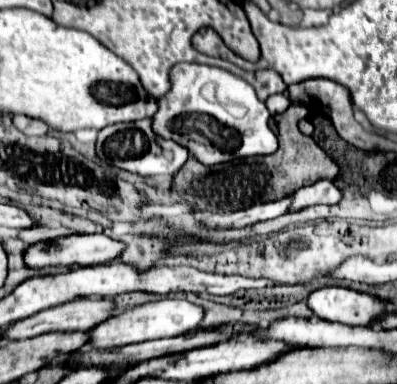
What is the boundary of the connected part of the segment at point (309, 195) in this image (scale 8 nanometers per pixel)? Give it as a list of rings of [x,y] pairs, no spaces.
[[[319,180],[313,186],[299,188],[291,194],[289,212],[297,212],[315,204],[337,204],[339,200],[341,192],[335,188],[335,184],[331,180]]]

